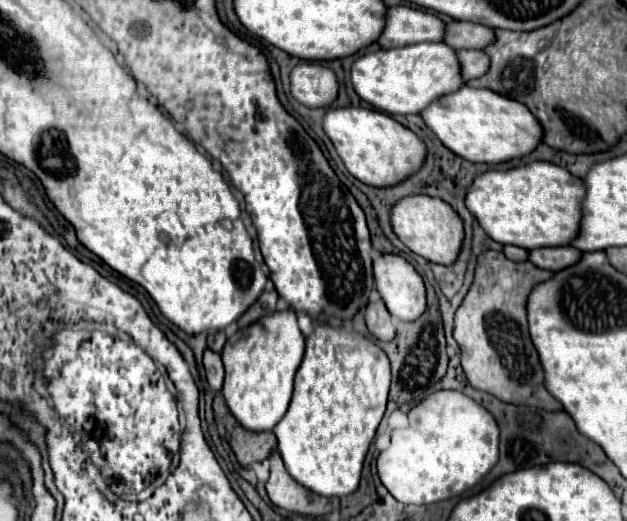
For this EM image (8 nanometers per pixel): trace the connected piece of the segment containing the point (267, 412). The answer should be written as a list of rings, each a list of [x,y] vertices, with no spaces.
[[[291,308],[275,310],[273,314],[249,324],[245,332],[241,328],[227,338],[221,352],[225,370],[221,394],[229,410],[243,426],[247,426],[247,430],[273,430],[275,424],[285,416],[303,350],[305,338]]]

